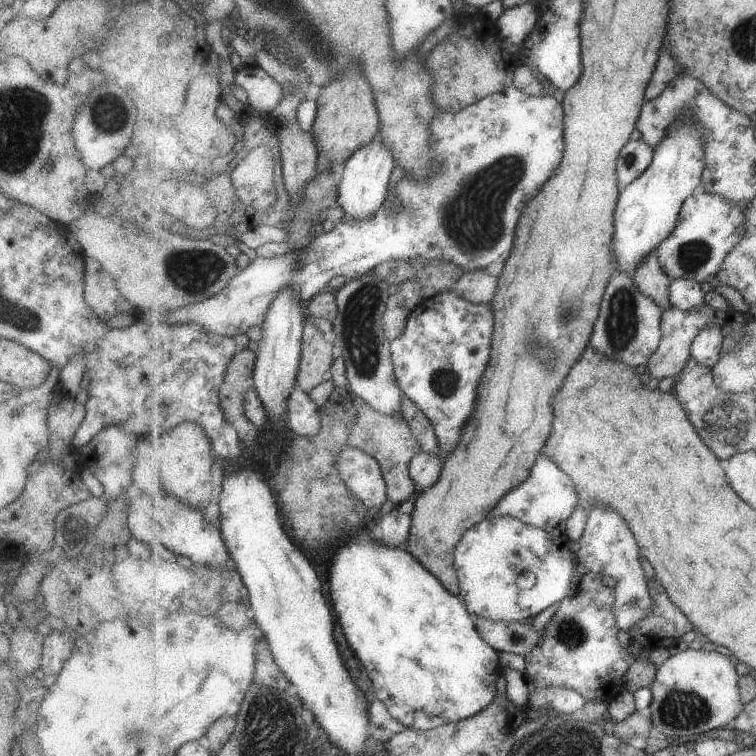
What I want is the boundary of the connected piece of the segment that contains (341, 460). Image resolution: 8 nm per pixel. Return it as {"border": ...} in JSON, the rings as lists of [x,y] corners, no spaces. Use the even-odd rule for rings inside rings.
{"border":[[[349,445],[341,450],[335,466],[349,490],[368,508],[381,507],[387,502],[387,482],[373,456]]]}

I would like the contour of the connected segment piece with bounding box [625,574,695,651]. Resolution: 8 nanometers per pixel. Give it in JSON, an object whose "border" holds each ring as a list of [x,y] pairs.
{"border":[[[656,574],[648,579],[648,585],[655,602],[653,614],[633,624],[625,639],[649,651],[678,645],[689,630],[695,630],[695,625],[691,622],[691,618],[671,600],[665,585],[661,584]]]}

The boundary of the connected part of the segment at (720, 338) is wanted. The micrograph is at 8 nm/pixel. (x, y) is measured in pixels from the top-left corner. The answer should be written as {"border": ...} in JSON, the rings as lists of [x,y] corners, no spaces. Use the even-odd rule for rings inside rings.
{"border":[[[707,324],[693,343],[692,357],[697,362],[713,368],[721,360],[725,337],[720,326]]]}

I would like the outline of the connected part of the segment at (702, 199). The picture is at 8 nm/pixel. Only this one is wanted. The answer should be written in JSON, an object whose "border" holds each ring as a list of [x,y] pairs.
{"border":[[[695,192],[683,204],[677,228],[667,236],[667,240],[663,240],[657,250],[663,270],[672,279],[693,279],[700,283],[712,280],[718,276],[723,261],[746,235],[747,215],[747,204],[735,204],[733,200],[727,200],[727,198],[711,192]]]}

